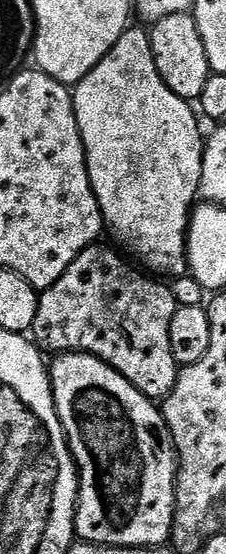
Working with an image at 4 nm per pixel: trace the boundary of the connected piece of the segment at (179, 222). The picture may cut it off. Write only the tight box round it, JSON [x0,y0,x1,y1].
[73,28,205,279]

